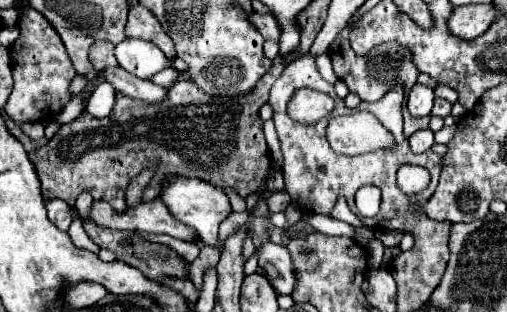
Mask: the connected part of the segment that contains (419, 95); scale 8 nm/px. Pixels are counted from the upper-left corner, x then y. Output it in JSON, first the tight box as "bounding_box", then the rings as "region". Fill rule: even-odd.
{"bounding_box":[408,85,434,117],"region":[[[414,85],[412,91],[408,93],[408,111],[414,117],[424,117],[430,115],[434,103],[434,91],[424,85]]]}

